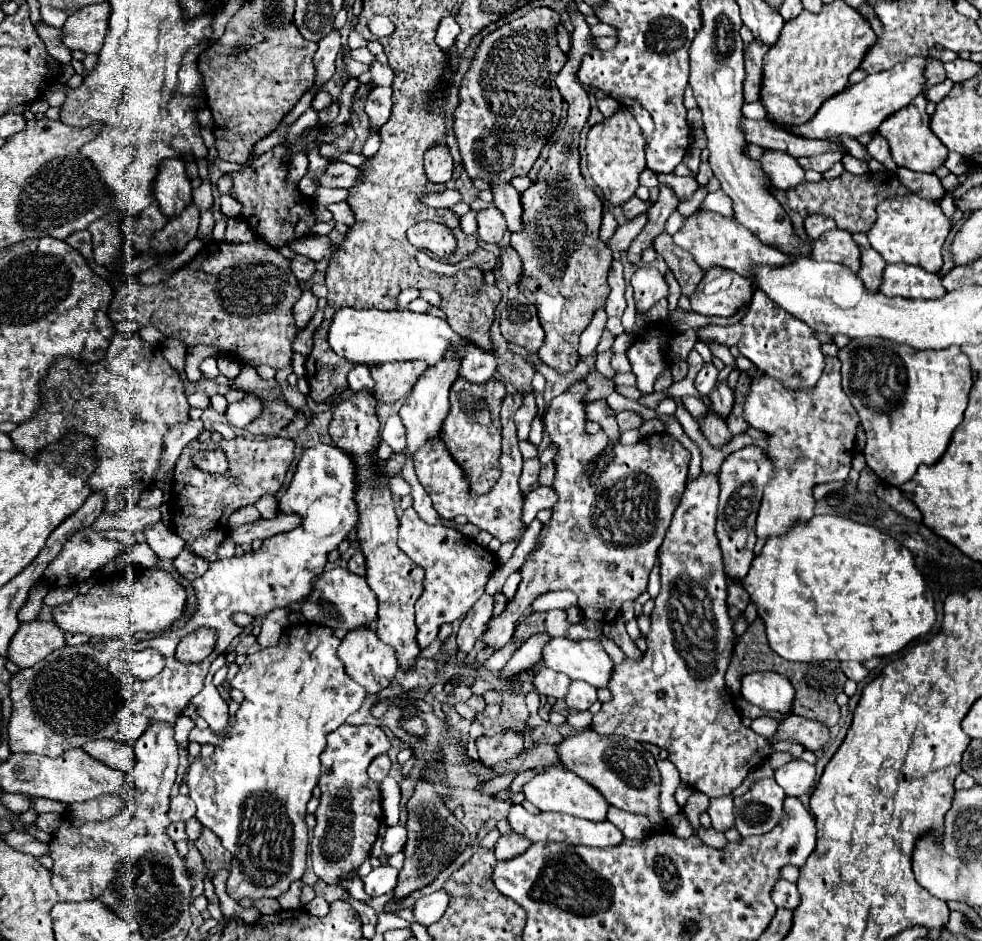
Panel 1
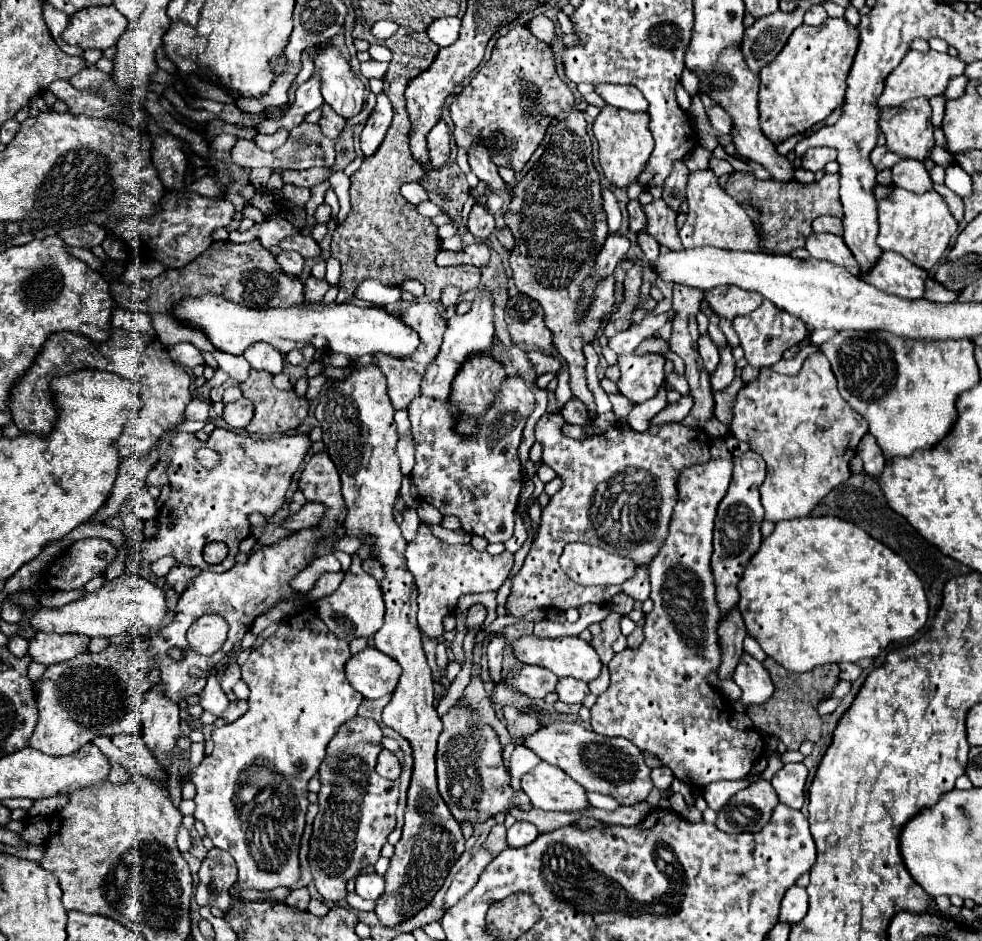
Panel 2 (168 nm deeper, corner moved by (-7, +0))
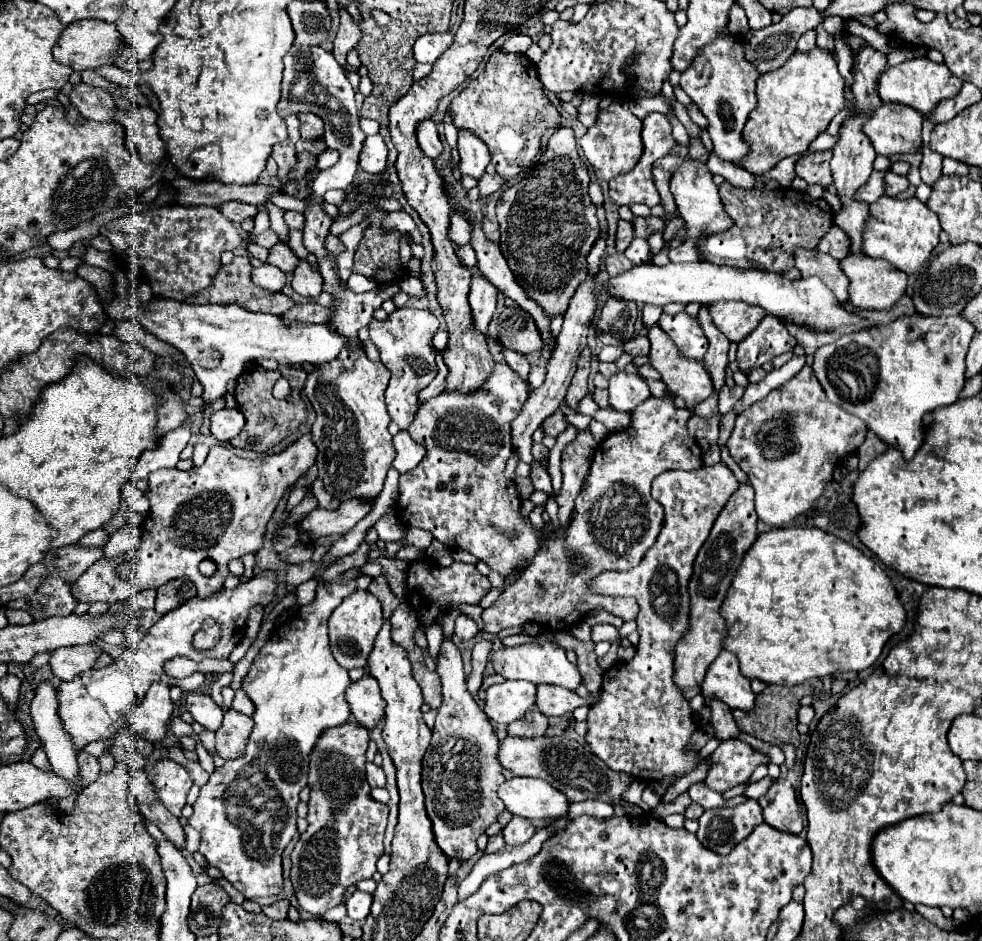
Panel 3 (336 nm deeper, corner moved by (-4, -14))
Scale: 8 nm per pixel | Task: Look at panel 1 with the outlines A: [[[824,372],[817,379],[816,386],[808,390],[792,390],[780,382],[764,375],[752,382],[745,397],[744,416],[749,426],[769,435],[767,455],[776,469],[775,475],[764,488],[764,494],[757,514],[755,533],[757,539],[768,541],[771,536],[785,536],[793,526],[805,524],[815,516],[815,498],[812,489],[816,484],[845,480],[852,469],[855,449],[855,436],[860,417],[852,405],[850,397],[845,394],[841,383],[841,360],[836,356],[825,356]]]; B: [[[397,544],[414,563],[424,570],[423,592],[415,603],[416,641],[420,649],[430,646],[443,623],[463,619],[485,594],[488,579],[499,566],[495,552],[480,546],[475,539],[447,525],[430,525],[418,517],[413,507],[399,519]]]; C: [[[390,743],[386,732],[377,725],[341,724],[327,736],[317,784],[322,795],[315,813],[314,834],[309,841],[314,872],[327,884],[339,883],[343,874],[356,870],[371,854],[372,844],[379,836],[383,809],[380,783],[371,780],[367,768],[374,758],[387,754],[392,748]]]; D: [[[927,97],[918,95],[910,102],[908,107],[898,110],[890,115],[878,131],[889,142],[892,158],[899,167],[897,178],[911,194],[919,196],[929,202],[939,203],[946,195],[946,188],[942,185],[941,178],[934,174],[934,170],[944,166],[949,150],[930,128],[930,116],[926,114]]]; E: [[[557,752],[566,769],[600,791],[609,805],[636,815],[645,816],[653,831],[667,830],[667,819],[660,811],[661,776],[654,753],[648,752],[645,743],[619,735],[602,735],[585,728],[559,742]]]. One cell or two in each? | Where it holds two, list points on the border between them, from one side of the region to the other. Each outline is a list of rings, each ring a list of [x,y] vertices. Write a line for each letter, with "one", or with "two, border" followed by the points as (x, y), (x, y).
A: one
B: one
C: one
D: two, border (899, 167), (916, 171), (933, 173)
E: one

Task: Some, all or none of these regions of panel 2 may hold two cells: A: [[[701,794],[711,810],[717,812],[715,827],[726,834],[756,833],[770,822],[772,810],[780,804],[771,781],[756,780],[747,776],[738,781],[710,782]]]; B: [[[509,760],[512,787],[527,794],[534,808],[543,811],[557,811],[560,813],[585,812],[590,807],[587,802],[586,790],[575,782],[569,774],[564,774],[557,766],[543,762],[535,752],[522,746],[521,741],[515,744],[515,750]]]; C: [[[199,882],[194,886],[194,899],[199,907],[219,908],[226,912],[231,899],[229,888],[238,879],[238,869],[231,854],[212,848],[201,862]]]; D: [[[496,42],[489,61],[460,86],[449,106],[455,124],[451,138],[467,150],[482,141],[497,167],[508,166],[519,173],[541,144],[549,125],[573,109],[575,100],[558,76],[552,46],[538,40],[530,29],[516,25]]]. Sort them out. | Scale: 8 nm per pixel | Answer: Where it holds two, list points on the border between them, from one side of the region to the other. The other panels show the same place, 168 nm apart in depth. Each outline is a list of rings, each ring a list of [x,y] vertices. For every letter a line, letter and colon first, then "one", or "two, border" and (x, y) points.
A: two, border (753, 781), (736, 792), (717, 812)
B: two, border (541, 761), (520, 777), (520, 789)
C: one
D: one

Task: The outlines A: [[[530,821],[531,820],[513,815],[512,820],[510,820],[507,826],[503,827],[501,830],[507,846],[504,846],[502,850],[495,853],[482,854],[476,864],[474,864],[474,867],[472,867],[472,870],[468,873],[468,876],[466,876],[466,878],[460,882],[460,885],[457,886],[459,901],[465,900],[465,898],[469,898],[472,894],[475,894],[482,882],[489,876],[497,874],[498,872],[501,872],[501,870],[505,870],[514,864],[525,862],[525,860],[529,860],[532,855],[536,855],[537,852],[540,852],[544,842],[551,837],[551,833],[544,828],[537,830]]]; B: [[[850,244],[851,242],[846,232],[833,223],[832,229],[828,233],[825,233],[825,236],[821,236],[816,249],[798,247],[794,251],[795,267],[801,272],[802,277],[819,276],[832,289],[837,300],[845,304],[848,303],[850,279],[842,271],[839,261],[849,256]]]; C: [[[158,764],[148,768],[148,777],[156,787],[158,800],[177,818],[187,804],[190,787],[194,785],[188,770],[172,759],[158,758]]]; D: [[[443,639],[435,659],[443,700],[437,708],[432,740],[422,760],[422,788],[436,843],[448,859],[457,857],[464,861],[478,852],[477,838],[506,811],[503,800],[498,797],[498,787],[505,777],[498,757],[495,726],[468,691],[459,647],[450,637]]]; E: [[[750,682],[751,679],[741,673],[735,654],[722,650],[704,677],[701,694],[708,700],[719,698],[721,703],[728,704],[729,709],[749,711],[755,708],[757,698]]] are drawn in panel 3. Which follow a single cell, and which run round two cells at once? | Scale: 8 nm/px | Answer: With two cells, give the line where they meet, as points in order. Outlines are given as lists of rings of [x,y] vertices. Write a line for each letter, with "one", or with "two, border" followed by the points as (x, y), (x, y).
A: two, border (537, 830), (525, 844), (507, 846)
B: two, border (814, 249), (828, 253), (838, 261)
C: one
D: one
E: one

